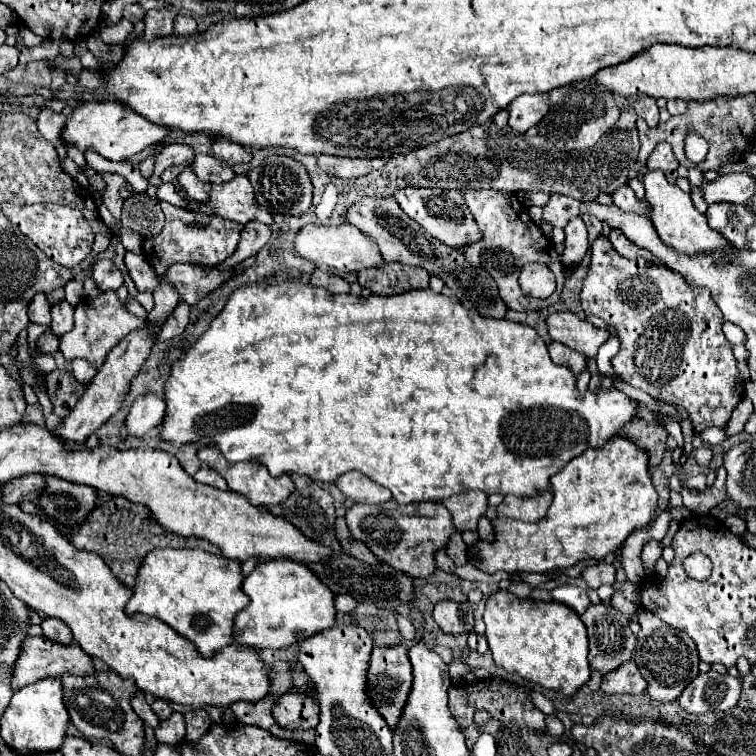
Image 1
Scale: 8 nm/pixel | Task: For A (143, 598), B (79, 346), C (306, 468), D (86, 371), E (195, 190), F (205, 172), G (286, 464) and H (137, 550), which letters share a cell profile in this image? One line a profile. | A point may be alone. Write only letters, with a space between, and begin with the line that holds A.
A
B
C G
D
E
F
H

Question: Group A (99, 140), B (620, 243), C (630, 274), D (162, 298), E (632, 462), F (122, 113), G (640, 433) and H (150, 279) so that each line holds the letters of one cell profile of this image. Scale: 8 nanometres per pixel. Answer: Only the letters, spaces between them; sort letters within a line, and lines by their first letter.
A F
B
C
D
E
G
H

